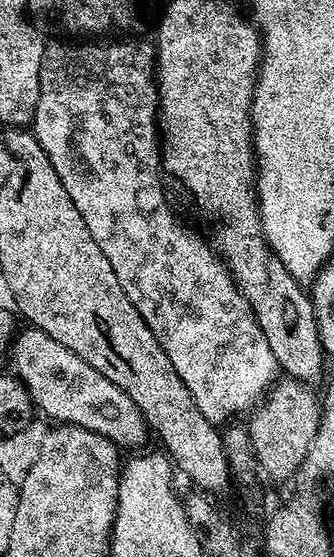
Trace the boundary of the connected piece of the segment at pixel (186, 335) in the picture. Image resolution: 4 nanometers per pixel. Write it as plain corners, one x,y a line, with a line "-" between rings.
77,40
81,42
52,42
46,41
45,51
41,57
41,71
39,72
39,98
35,104
35,112
33,113
33,120
31,123
31,133
37,137
39,144
43,148
43,152
47,152
47,156
51,160
51,164
55,168
55,172
59,176
59,180
63,180
63,188
67,188
67,196
71,196
71,204
75,204
75,208
79,208
79,216
83,216
83,220
87,224
87,232
91,232
91,236
95,236
95,244
99,244
99,248
103,250
108,262
111,263
111,268
115,268
115,276
119,276
119,284
123,284
123,292
127,292
127,300
131,300
131,304
135,304
135,308
139,308
139,316
143,316
143,320
147,324
147,328
151,328
151,332
155,332
155,336
159,340
159,344
163,348
163,352
167,352
167,356
171,360
171,364
175,364
175,372
179,372
179,376
183,380
183,384
187,384
187,388
191,392
191,396
195,400
195,404
199,404
199,412
203,412
203,416
207,416
207,420
214,424
225,424
233,418
236,414
242,416
248,415
264,399
265,395
273,388
273,383
278,381
279,367
275,360
275,352
271,352
271,344
267,342
267,336
263,336
263,328
259,328
259,324
253,310
247,301
238,290
237,284
234,281
232,273
220,254
212,245
209,246
196,234
193,230
188,230
175,215
169,211
169,206
165,203
165,186
161,183
161,176
163,177
163,146
159,141
159,103
157,100
157,80
155,77
155,46
152,41
149,42
105,42
109,40

